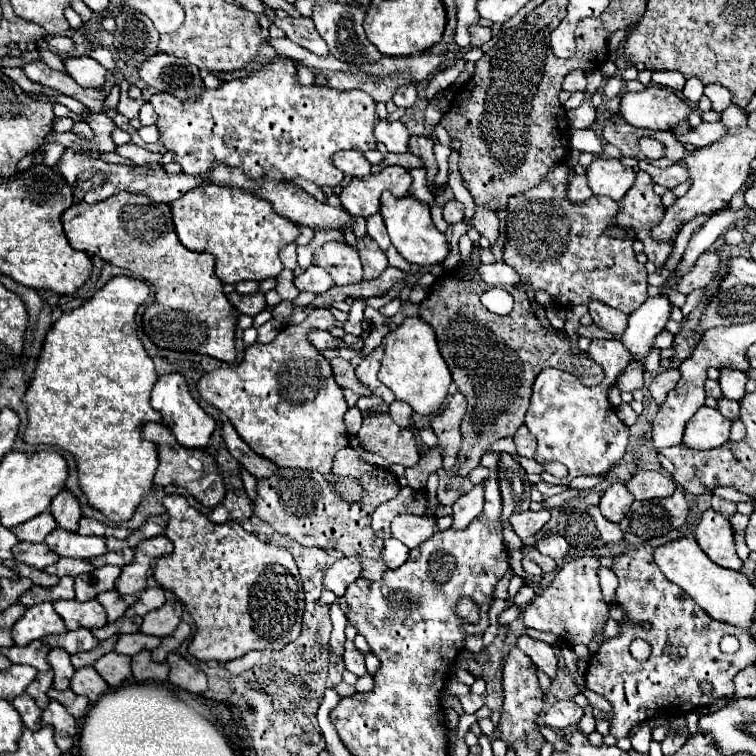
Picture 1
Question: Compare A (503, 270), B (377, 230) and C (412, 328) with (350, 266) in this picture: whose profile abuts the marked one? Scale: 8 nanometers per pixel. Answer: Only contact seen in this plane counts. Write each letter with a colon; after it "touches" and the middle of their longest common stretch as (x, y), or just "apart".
A: apart
B: apart
C: apart

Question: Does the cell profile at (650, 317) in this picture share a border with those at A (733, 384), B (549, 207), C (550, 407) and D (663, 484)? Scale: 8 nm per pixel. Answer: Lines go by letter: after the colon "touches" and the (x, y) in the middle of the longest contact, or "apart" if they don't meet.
A: apart
B: touches (639, 306)
C: touches (626, 348)
D: apart

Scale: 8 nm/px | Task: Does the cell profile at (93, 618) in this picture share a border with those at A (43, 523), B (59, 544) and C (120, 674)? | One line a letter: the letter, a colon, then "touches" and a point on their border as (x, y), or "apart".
A: apart
B: apart
C: apart

